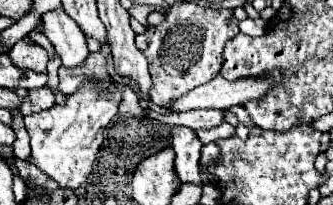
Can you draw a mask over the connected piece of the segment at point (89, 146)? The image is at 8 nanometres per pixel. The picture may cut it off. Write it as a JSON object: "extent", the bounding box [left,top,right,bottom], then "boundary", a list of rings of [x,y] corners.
{"extent":[25,83,121,189],"boundary":[[[109,83],[77,89],[73,95],[69,95],[63,107],[53,105],[43,113],[25,117],[25,129],[31,137],[29,161],[35,163],[43,173],[53,177],[61,187],[77,189],[87,181],[93,169],[95,157],[103,145],[103,131],[117,115],[117,105],[121,101],[119,91],[111,91],[109,97],[101,97],[99,93],[107,87]]]}

